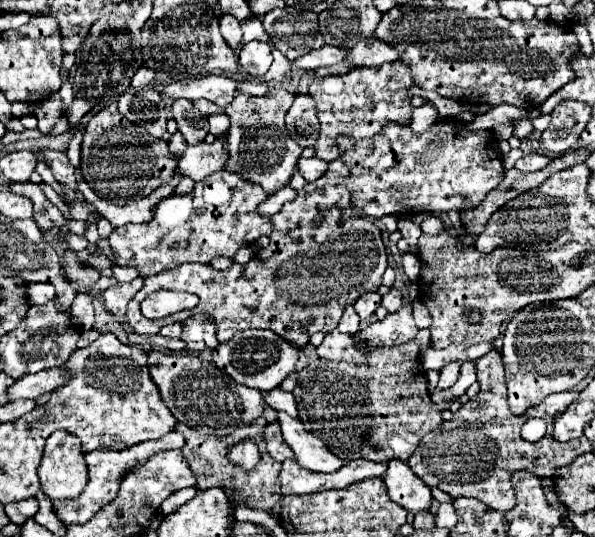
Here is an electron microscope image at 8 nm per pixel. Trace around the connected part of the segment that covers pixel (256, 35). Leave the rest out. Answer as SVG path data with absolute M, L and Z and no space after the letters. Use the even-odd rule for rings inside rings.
M251 17L251 21L243 21L243 23L241 23L241 29L243 29L243 41L241 41L241 45L249 43L249 41L253 41L253 39L269 43L269 35L265 33L259 17Z

